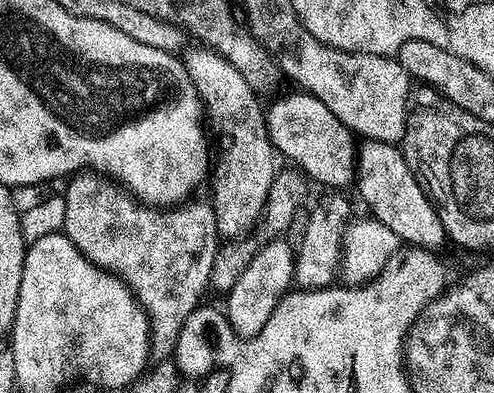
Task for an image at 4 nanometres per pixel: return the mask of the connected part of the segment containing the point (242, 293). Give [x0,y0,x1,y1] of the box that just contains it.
[227,241,295,339]

